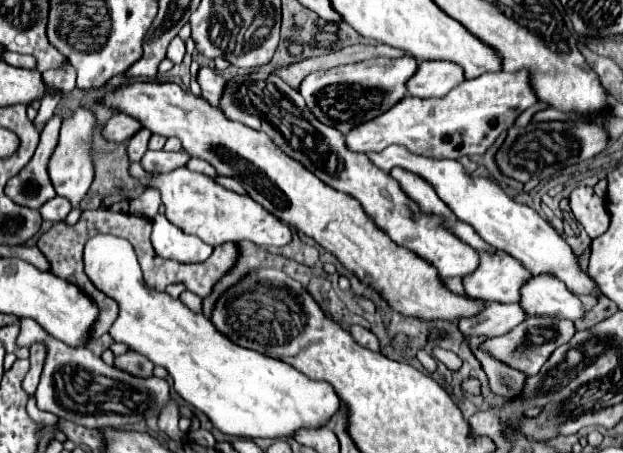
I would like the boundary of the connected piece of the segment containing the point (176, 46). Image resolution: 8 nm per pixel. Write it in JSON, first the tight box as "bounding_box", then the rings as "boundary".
{"bounding_box":[168,36,186,64],"boundary":[[[176,36],[172,42],[170,42],[170,48],[168,48],[168,58],[174,62],[174,64],[180,64],[182,58],[186,54],[186,44],[180,36]]]}

